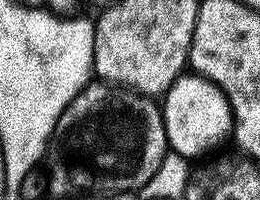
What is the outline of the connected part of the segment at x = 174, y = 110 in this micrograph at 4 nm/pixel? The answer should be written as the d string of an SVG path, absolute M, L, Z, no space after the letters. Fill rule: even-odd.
M181 75L162 98L161 116L167 126L167 143L174 152L194 159L210 154L233 133L233 114L227 96L218 85L203 75ZM202 153L207 153L203 154Z

